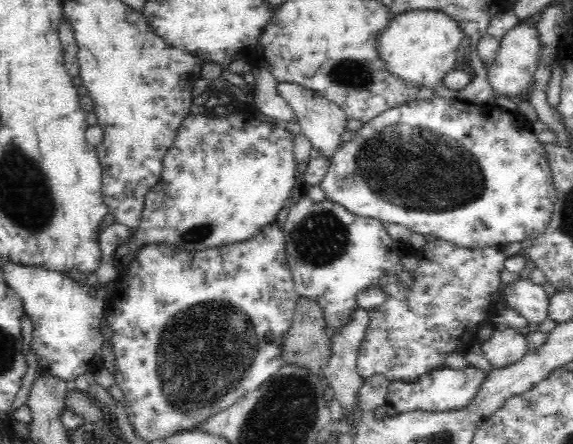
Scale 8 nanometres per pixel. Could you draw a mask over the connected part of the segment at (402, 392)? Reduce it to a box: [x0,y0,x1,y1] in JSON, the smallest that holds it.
[384,365,486,415]

